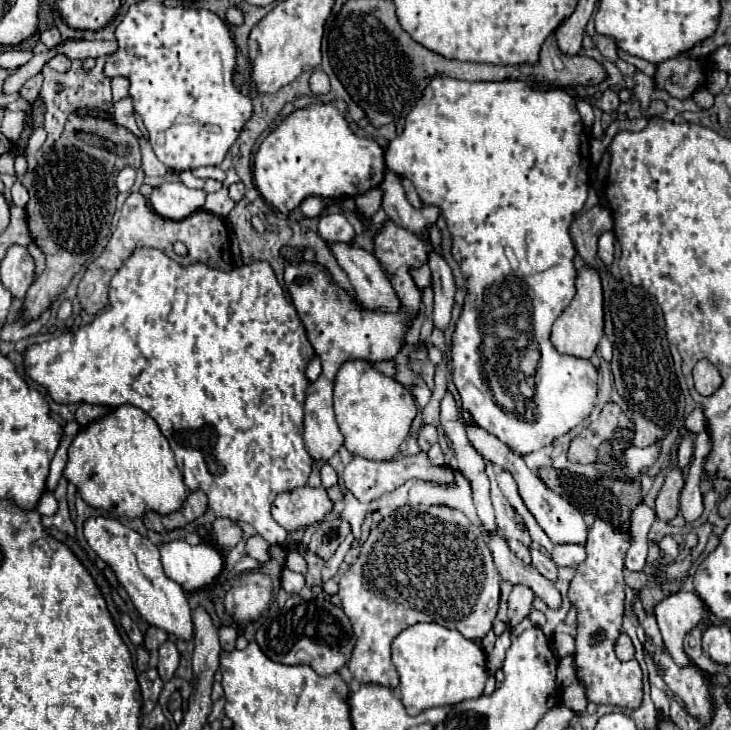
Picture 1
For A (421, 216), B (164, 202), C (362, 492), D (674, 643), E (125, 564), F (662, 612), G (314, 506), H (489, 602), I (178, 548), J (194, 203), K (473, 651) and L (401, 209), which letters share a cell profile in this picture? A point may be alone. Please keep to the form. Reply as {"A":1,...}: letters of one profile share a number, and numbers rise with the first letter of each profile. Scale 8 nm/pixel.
{"A":1,"B":2,"C":3,"D":4,"E":5,"F":4,"G":6,"H":7,"I":8,"J":2,"K":9,"L":1}

